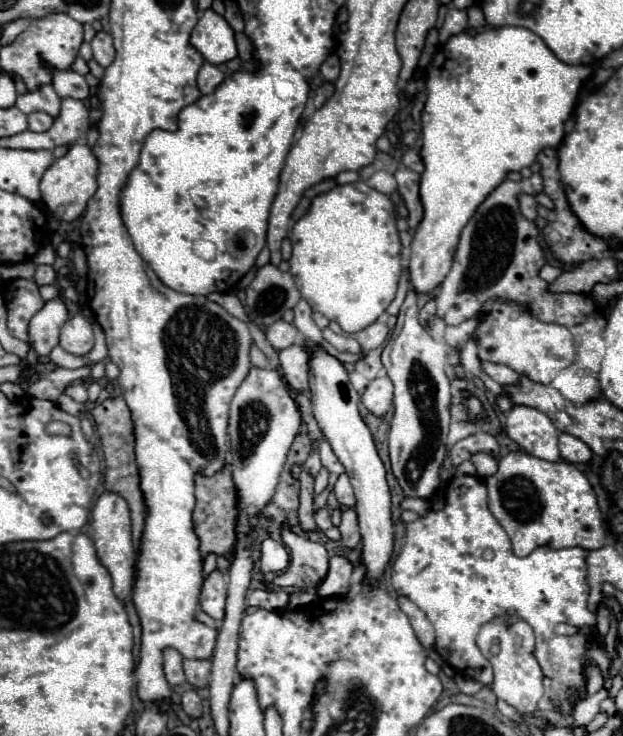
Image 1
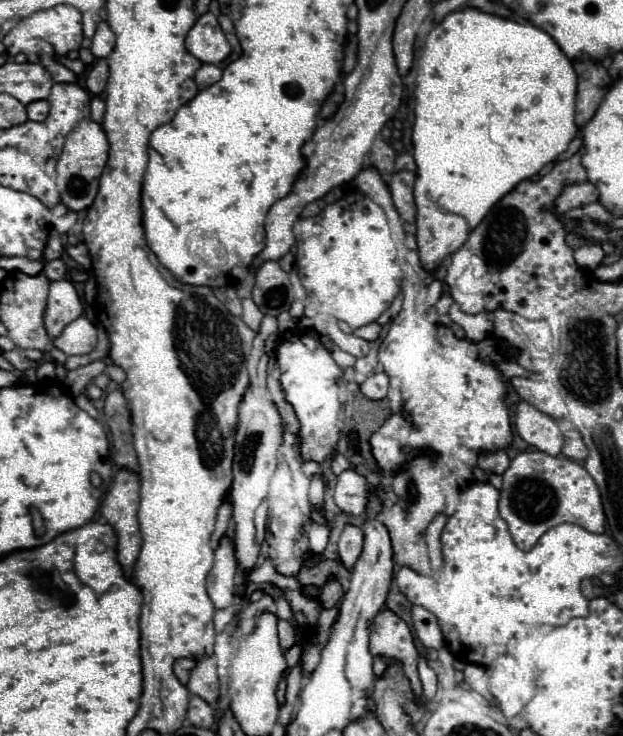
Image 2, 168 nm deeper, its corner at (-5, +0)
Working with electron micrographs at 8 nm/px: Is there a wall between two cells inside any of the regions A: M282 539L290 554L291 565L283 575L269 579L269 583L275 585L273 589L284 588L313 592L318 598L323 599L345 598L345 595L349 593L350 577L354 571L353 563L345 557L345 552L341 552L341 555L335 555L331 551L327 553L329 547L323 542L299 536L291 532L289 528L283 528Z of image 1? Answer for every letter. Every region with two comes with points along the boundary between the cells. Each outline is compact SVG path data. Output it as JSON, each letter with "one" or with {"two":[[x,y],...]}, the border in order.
{"A":{"two":[[331,553],[328,560],[328,571],[318,585],[316,593]]}}

